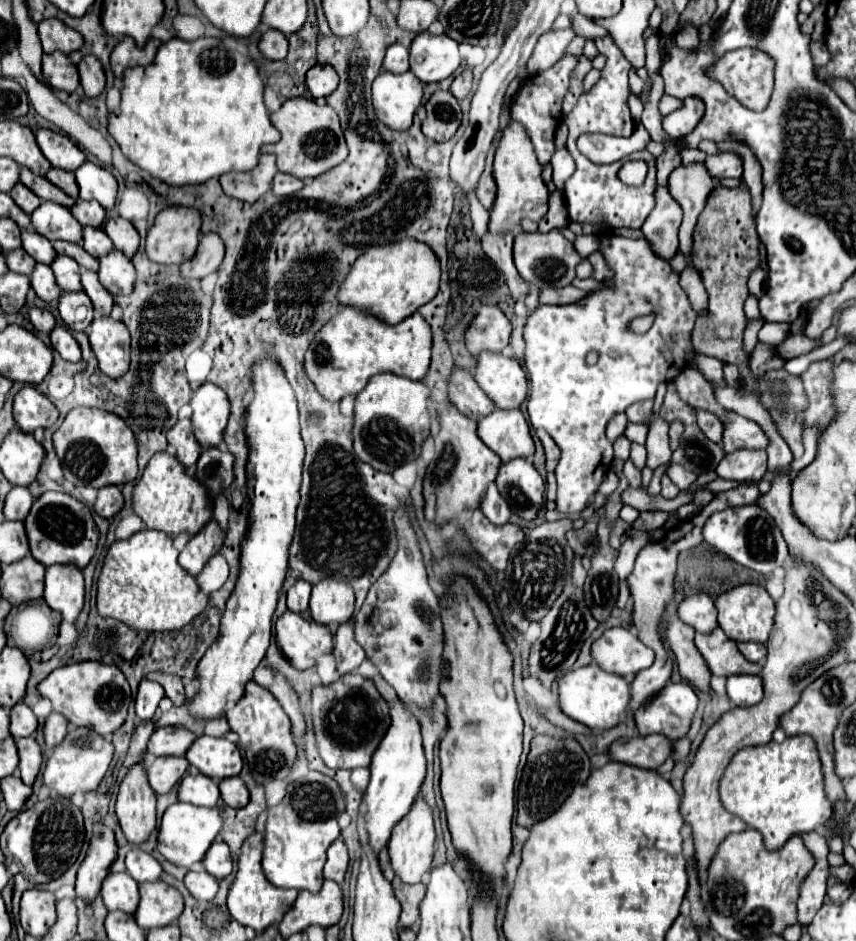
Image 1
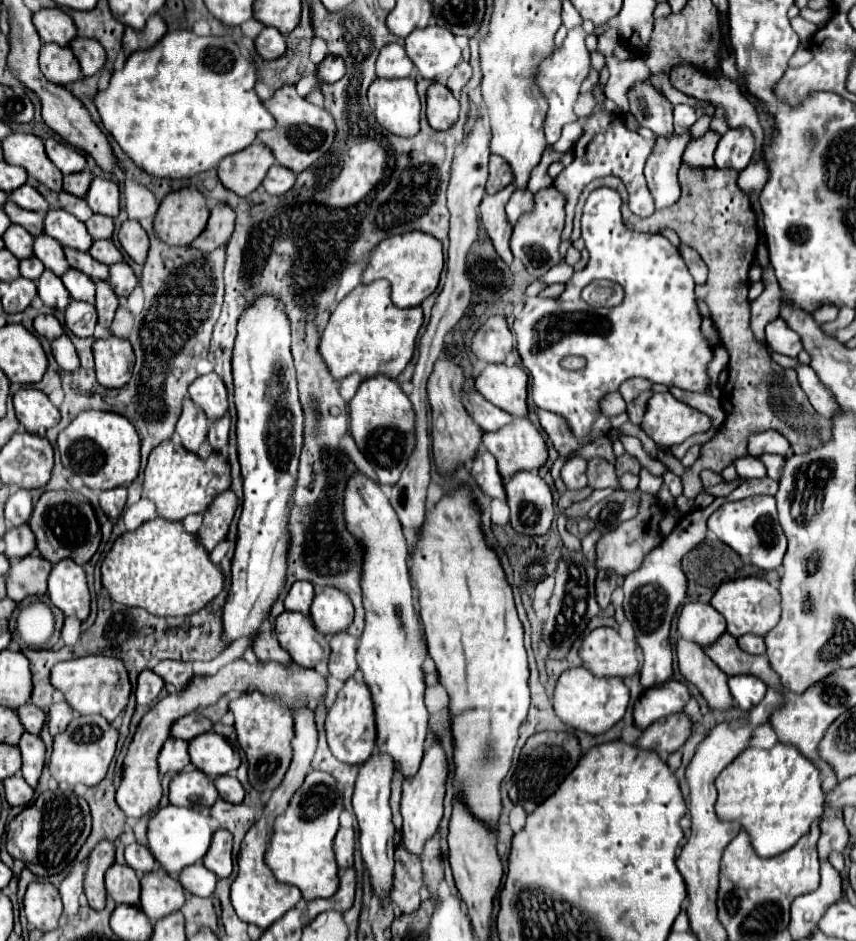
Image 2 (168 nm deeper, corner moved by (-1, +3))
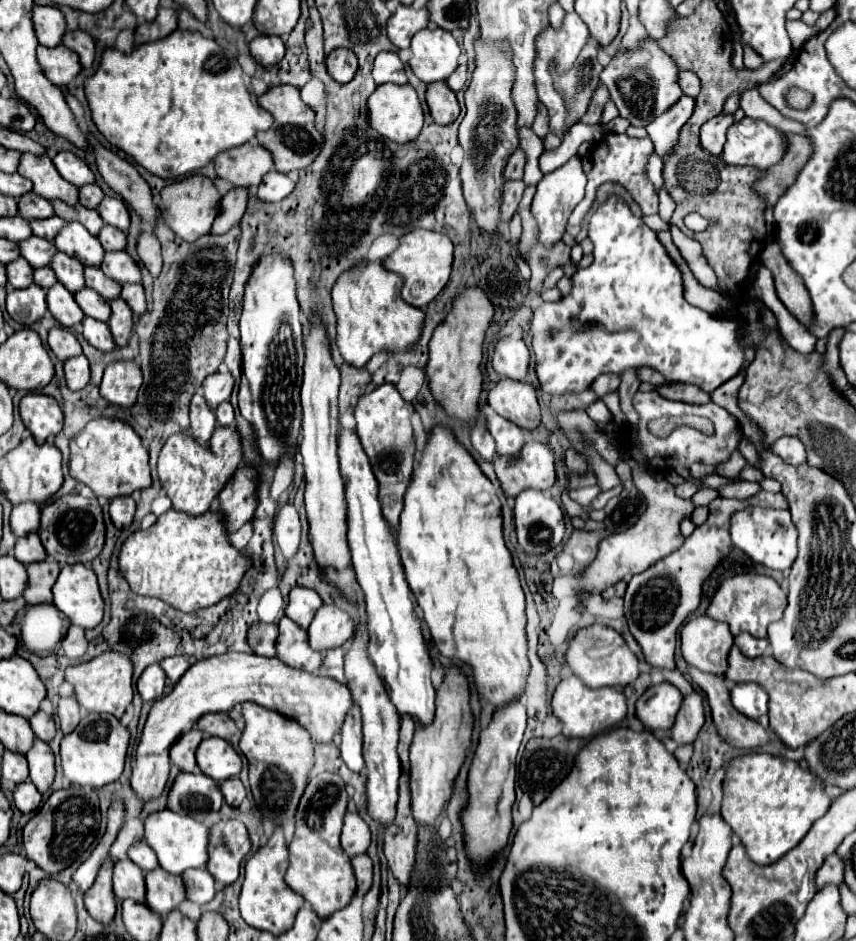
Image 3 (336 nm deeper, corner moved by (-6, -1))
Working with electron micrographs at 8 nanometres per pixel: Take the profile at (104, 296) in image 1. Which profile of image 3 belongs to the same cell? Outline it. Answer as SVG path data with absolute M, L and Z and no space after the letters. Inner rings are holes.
M114 299L110 301L110 305L112 305L112 317L108 321L110 331L114 335L116 345L126 347L134 331L134 313L128 309L128 305L122 299Z

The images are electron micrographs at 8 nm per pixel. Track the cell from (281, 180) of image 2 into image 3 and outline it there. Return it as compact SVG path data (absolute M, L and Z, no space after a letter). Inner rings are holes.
M270 169L266 175L264 175L264 181L258 185L258 199L260 201L282 201L284 197L288 197L294 189L294 181L276 171L276 169Z

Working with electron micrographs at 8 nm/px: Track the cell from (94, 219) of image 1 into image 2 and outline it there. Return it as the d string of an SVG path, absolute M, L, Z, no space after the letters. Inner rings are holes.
M93 215L91 219L85 221L89 233L93 239L109 239L113 233L113 219L111 217L103 217L103 215Z

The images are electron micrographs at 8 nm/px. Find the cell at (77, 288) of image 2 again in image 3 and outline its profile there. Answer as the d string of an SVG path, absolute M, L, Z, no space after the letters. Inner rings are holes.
M82 289L76 295L76 303L80 305L80 309L86 313L86 317L98 319L98 321L108 321L110 317L110 309L108 309L108 301L104 297L100 297L96 291L92 289Z

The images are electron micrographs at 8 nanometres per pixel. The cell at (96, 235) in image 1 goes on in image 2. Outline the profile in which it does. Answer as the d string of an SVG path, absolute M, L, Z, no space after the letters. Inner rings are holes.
M97 239L97 241L93 241L89 253L91 253L93 259L97 259L99 263L105 263L105 265L113 265L115 261L123 259L123 253L115 247L115 243L111 239Z

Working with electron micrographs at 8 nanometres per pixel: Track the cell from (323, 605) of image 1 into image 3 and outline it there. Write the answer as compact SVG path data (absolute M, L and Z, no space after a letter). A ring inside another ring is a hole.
M322 605L308 627L310 647L318 653L342 647L354 635L352 617L334 605Z

